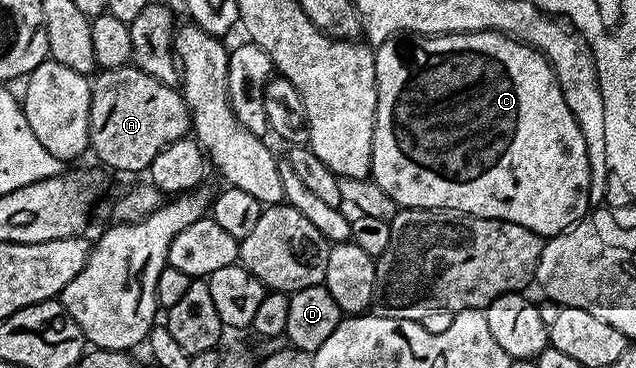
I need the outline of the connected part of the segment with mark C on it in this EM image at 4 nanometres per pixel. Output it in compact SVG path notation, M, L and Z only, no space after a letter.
M474 30L471 34L409 34L395 38L388 38L374 50L376 56L376 119L374 120L374 136L372 137L372 172L370 178L378 187L386 192L390 199L394 200L400 208L405 210L455 210L457 214L473 214L476 218L493 218L494 220L506 220L514 224L522 224L522 228L530 228L530 232L541 236L555 236L564 233L571 226L585 217L584 214L590 207L590 195L592 193L592 165L588 163L588 145L584 139L582 128L578 120L572 115L572 110L566 104L566 96L560 87L560 81L556 79L556 73L552 71L552 63L540 50L535 50L527 42L513 38L499 30Z

